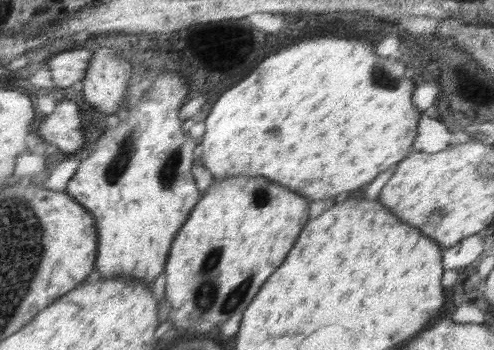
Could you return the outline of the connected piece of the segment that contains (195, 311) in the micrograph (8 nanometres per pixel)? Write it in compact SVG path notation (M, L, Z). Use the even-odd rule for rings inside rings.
M232 176L225 180L214 180L211 182L206 193L193 207L187 222L181 226L179 232L176 234L166 260L166 265L164 266L164 273L166 274L164 300L171 306L171 310L168 312L168 314L170 314L168 320L173 322L172 326L179 328L181 331L185 331L192 326L196 329L200 327L212 327L215 329L219 328L223 322L227 322L233 314L243 314L245 308L247 308L247 306L251 304L251 300L255 298L255 294L259 292L259 288L263 286L263 282L265 282L265 280L281 266L281 262L287 258L287 253L293 248L297 237L310 218L310 204L311 200L307 200L304 196L299 196L296 192L276 182L271 182L268 178L263 178L262 176Z

